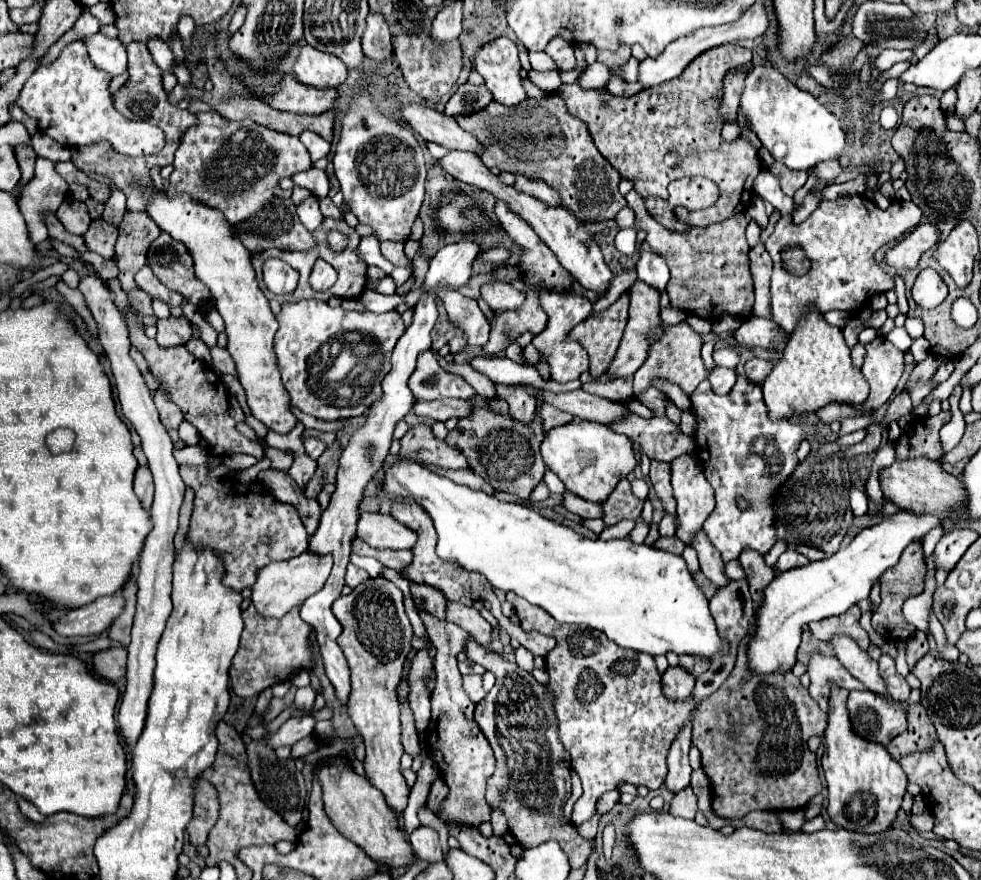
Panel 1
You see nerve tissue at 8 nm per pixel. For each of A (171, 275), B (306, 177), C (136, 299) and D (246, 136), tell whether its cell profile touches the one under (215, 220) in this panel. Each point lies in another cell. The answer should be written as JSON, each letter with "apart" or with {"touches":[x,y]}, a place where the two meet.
{"A":{"touches":[192,259]},"B":"apart","C":{"touches":[153,220]},"D":{"touches":[200,203]}}

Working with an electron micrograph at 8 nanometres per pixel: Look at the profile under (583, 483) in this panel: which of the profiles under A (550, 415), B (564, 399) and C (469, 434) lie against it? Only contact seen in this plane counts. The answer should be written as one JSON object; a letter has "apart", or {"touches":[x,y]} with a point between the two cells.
{"A":{"touches":[558,426]},"B":{"touches":[590,421]},"C":{"touches":[541,454]}}

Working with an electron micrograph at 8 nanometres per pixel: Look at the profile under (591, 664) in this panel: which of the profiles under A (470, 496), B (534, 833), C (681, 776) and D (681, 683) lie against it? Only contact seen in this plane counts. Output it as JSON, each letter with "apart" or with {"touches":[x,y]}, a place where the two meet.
{"A":{"touches":[579,624]},"B":{"touches":[557,727]},"C":{"touches":[669,749]},"D":{"touches":[666,696]}}

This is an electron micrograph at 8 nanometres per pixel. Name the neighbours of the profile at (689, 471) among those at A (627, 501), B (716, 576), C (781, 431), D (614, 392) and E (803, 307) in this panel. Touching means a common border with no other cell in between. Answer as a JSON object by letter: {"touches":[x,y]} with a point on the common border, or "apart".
{"A":"apart","B":{"touches":[694,536]},"C":{"touches":[710,485]},"D":"apart","E":"apart"}

